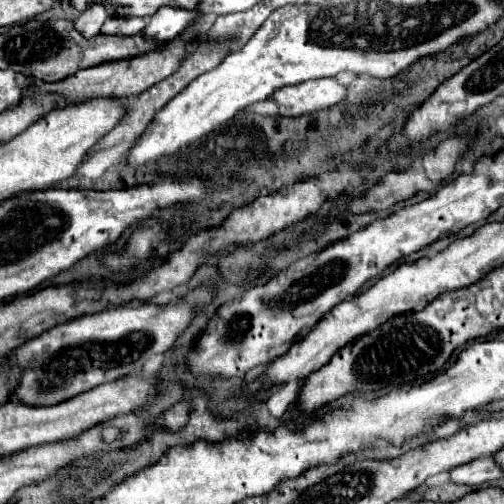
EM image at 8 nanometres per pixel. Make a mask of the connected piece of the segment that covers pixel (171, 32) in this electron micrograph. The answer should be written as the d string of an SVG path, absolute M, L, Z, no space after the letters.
M163 6L161 10L157 10L157 14L153 14L153 20L145 26L143 36L153 38L155 42L169 42L177 38L197 18L197 14L197 10Z

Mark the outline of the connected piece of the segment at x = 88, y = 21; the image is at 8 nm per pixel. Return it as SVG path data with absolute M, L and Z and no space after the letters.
M95 2L85 12L79 14L79 18L75 20L75 26L77 26L77 30L81 30L81 34L93 36L93 34L97 34L101 30L107 16L109 14L107 14L103 2Z

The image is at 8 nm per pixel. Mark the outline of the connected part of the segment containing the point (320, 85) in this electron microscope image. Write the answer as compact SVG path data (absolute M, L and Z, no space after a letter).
M319 78L277 90L271 100L279 106L279 116L301 116L329 108L345 98L345 86L333 78Z

